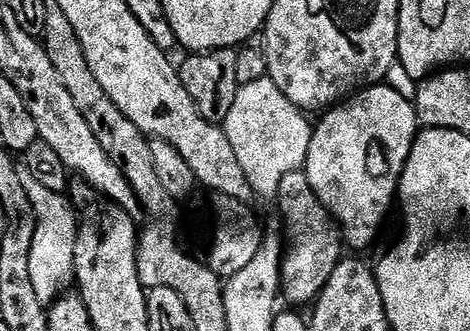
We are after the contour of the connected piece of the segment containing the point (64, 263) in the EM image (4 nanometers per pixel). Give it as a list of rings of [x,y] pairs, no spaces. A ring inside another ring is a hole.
[[[22,172],[20,180],[38,219],[38,229],[31,250],[32,283],[40,302],[49,306],[59,299],[60,293],[67,287],[65,284],[74,280],[74,247],[78,237],[78,217],[63,193],[48,190],[48,186],[40,186],[40,182],[32,179],[27,172]]]

